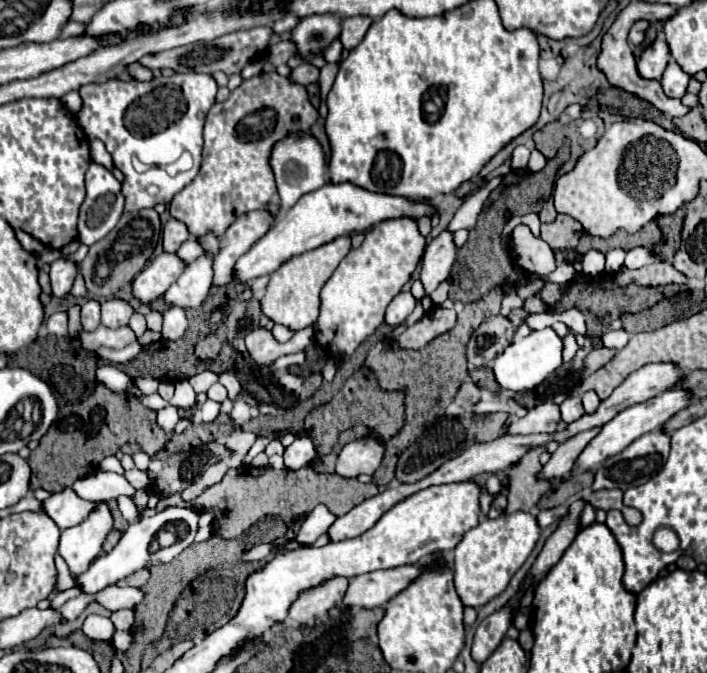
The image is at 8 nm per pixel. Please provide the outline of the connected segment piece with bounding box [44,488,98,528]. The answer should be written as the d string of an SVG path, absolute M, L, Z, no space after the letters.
M66 488L62 492L52 494L48 500L44 500L46 514L60 526L66 528L66 524L80 524L90 516L90 510L98 506L98 502L82 500L74 494L74 490Z

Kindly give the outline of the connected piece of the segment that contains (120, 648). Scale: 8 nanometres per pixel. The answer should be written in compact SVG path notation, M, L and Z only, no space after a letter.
M126 630L116 632L116 634L112 636L112 644L114 644L114 648L116 648L118 654L124 654L124 652L130 648L130 644L132 644L132 636L130 636L130 632L126 632Z

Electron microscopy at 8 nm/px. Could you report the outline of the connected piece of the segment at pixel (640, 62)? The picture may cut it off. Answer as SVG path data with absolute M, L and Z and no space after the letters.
M660 36L654 40L652 46L648 46L642 56L636 60L636 68L638 68L638 74L642 74L642 78L646 80L660 80L666 64L668 64L668 58L670 58L670 50L668 50L668 44L666 40Z

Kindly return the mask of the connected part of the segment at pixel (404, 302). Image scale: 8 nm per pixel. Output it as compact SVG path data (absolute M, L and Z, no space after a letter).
M400 292L400 294L390 302L390 306L386 308L386 318L384 318L384 322L390 324L390 326L400 324L400 322L414 310L414 306L416 306L416 300L412 298L412 294L410 294L410 292Z

